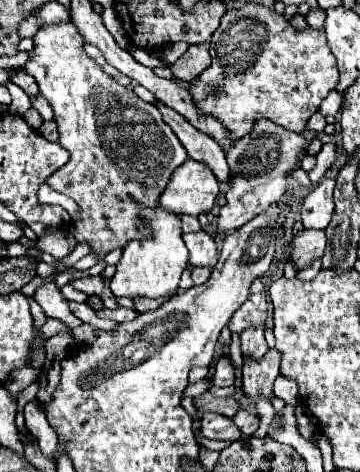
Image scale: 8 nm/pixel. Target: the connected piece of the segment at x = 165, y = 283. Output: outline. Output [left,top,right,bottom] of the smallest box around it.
[110,206,189,298]

